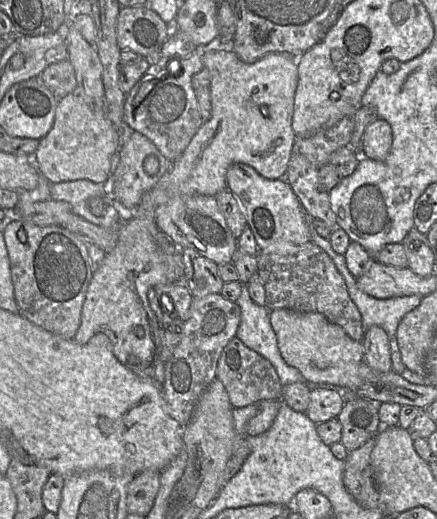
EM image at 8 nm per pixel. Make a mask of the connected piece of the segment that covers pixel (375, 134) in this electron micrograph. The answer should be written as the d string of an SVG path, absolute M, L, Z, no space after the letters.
M377 118L366 127L359 152L362 157L384 161L390 153L392 141L391 125Z

